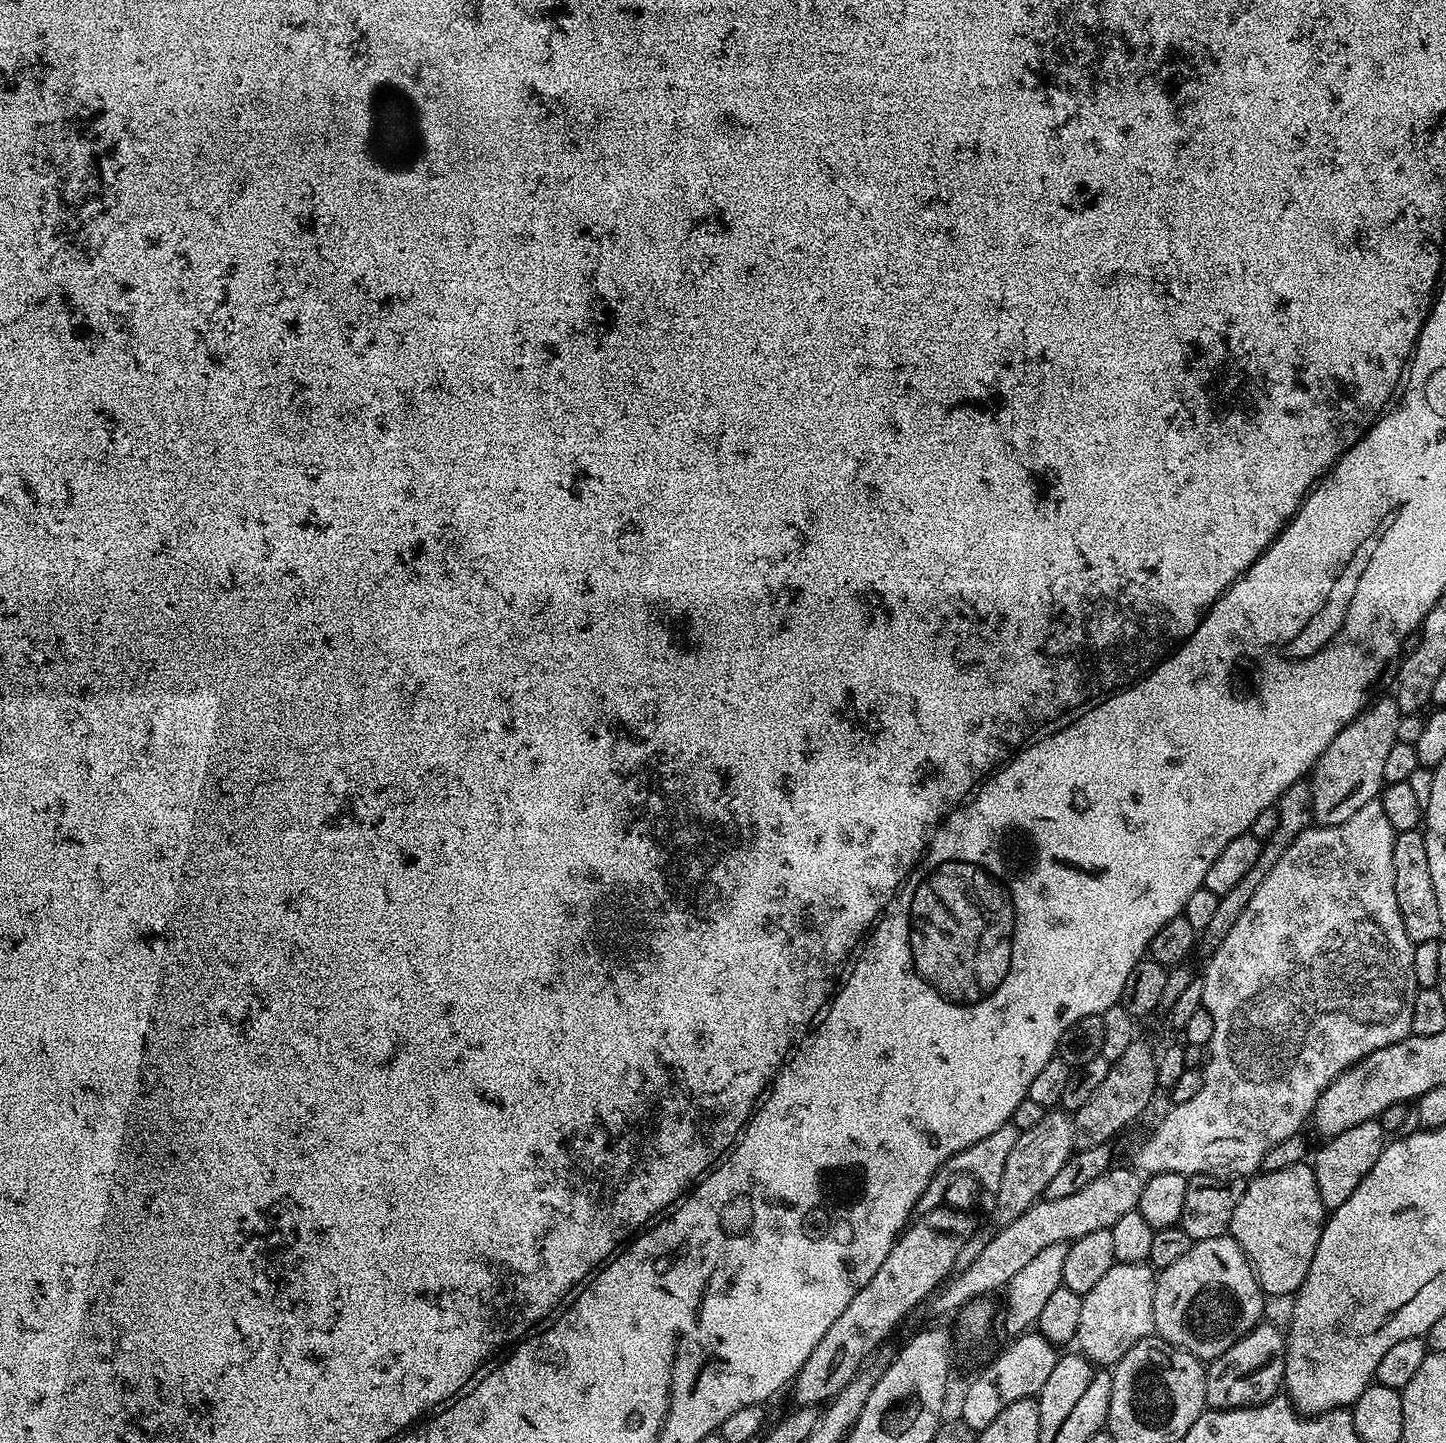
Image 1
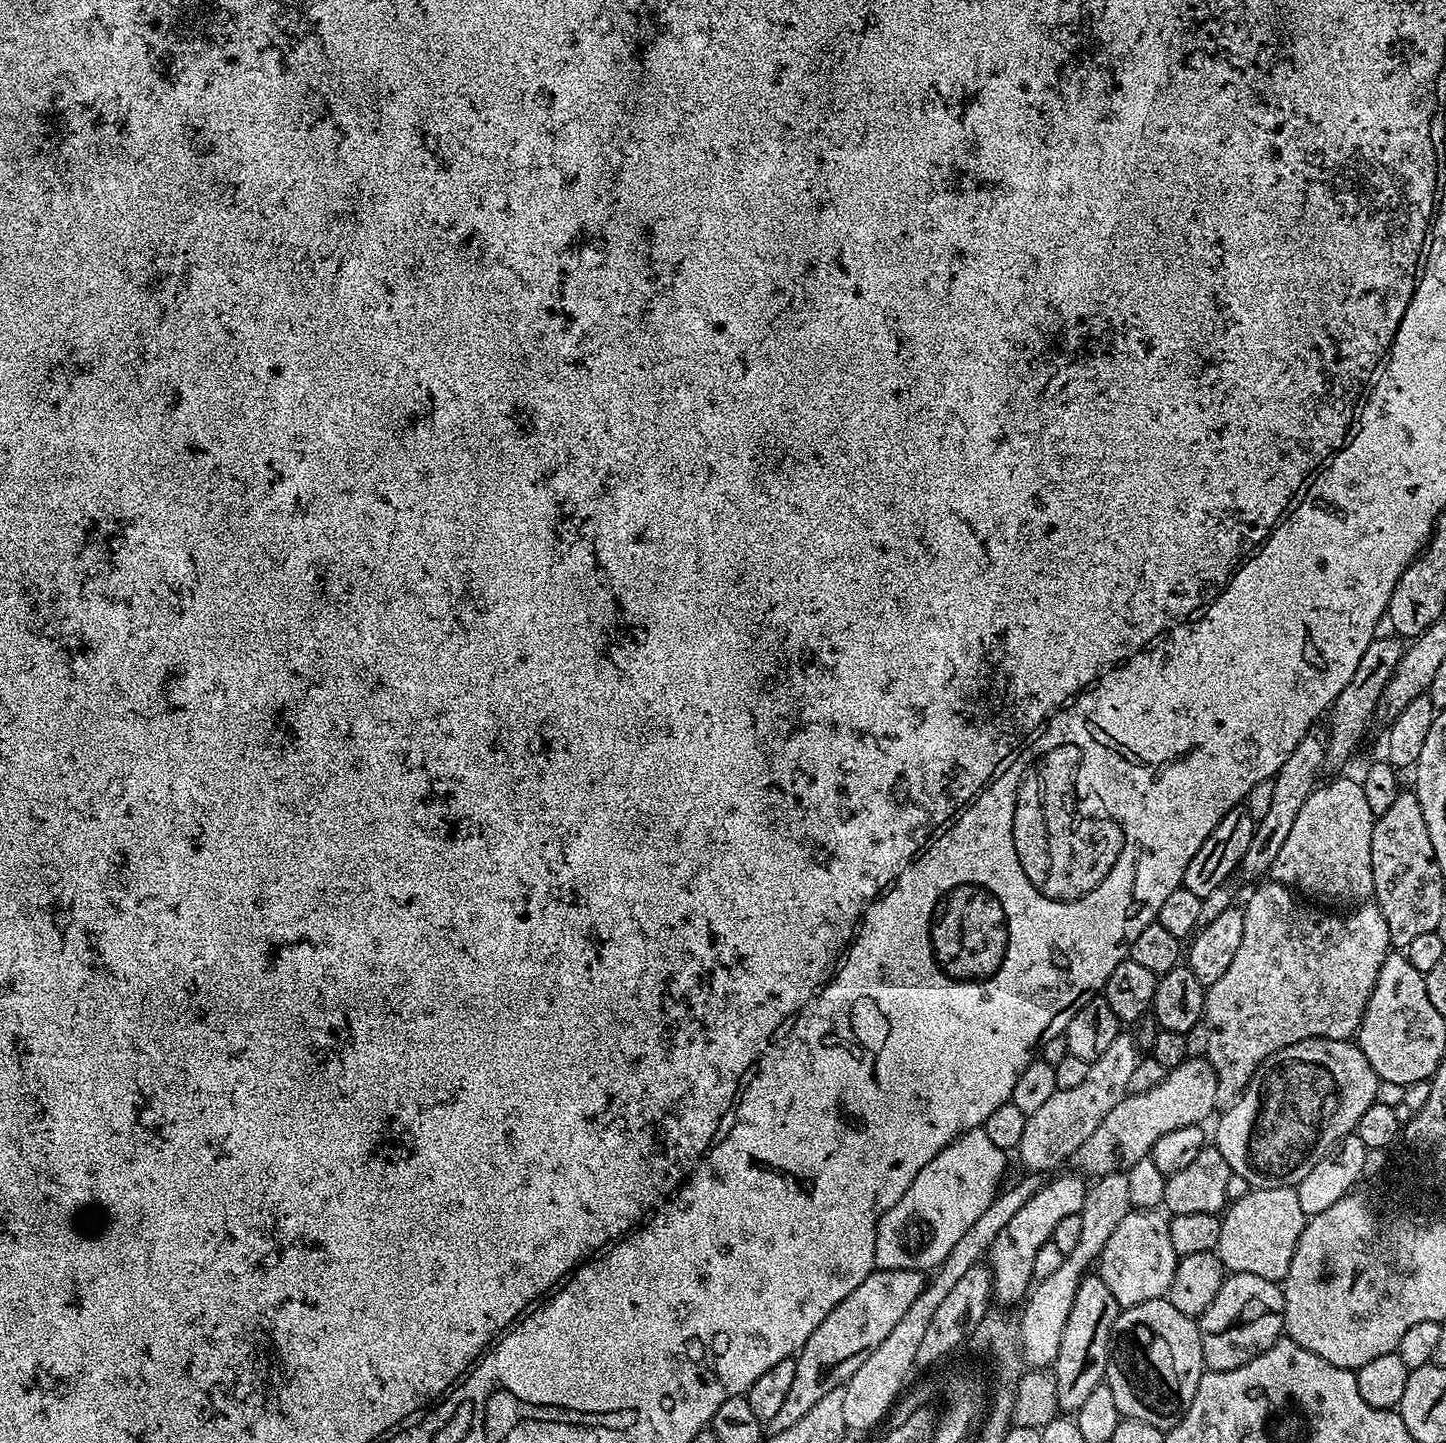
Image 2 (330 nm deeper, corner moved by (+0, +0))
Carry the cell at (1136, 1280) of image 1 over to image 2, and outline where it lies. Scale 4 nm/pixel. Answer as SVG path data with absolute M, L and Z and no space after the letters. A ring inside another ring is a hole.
M1131 1210L1106 1241L1098 1261L1098 1275L1121 1309L1167 1297L1178 1259L1174 1246L1170 1246L1168 1221L1160 1210Z

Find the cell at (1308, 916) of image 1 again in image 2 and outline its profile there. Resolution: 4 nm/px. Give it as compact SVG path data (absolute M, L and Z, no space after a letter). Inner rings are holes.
M1264 883L1256 886L1261 888L1254 889L1248 904L1243 905L1242 946L1238 946L1226 974L1211 984L1204 997L1203 1023L1209 1030L1206 1059L1216 1075L1216 1098L1220 1102L1235 1100L1260 1063L1286 1046L1303 1040L1355 1037L1382 962L1392 948L1386 918L1375 902L1361 903L1357 912L1345 916L1327 916L1296 900L1297 893L1289 885Z

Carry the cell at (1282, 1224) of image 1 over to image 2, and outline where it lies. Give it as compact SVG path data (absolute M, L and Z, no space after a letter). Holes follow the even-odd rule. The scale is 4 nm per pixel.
M1295 1187L1254 1188L1249 1190L1246 1198L1238 1198L1227 1205L1220 1222L1222 1234L1216 1252L1229 1273L1258 1274L1258 1278L1280 1282L1290 1270L1292 1255L1305 1223Z

